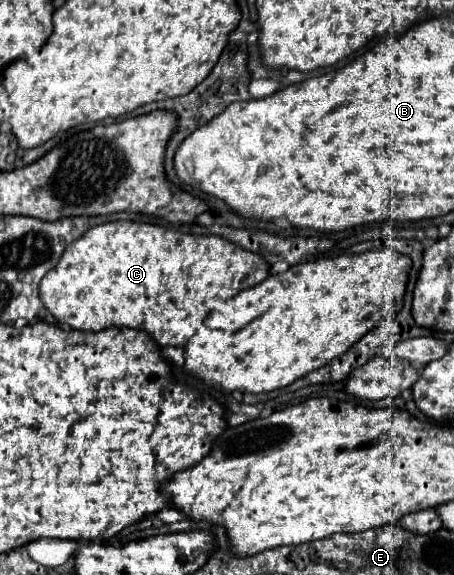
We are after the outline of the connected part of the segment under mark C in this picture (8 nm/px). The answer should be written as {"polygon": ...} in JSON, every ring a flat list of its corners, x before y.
{"polygon":[[111,221,97,225,69,245,57,265,41,281,45,309,77,331,101,331,107,327,133,327,147,331,159,345,185,347,205,317,225,299,269,277,269,263,217,235,187,235,163,225,137,221]]}

